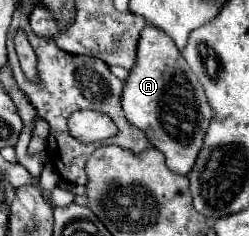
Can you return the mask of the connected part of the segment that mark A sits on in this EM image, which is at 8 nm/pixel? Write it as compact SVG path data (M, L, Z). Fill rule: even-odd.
M145 26L137 44L137 60L129 70L129 76L121 92L121 108L131 126L145 132L151 144L165 154L167 166L187 176L199 144L203 142L203 132L207 122L211 122L211 108L203 96L203 88L191 68L183 62L181 52L159 32L159 28Z

